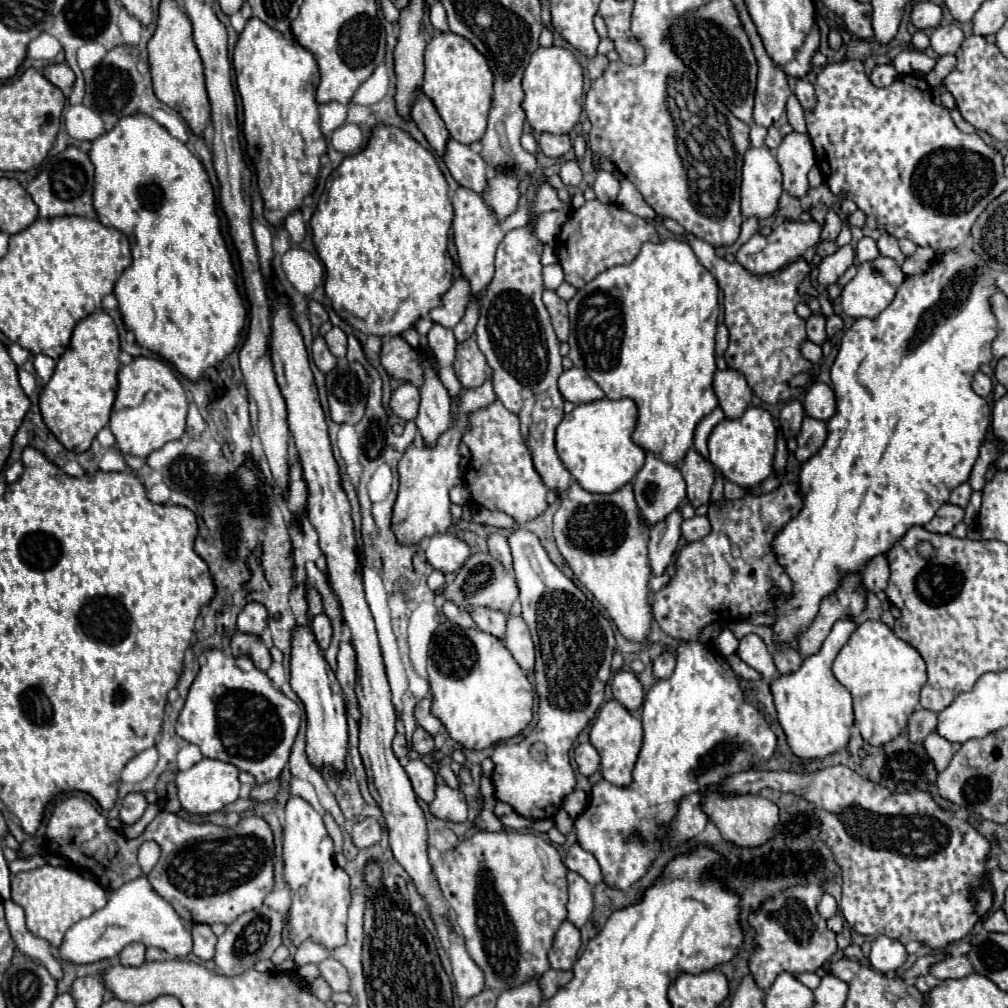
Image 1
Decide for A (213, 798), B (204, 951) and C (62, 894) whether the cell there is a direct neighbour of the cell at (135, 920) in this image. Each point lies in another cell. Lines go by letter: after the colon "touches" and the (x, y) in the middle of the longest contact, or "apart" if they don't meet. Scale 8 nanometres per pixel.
A: apart
B: touches (191, 937)
C: touches (80, 919)

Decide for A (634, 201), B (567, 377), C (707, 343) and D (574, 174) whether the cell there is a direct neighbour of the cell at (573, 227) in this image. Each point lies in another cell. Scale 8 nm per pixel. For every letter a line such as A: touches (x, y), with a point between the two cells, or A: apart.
A: touches (634, 214)
B: apart
C: touches (619, 264)
D: apart

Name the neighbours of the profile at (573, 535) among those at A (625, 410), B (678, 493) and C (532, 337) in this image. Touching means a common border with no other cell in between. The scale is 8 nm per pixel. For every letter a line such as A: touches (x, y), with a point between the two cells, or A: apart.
A: touches (597, 492)
B: touches (638, 507)
C: touches (567, 490)

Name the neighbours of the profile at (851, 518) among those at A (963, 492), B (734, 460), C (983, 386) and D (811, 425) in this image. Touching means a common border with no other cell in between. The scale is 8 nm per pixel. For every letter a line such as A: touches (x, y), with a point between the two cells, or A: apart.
A: touches (954, 488)
B: apart
C: touches (973, 390)
D: touches (821, 446)

